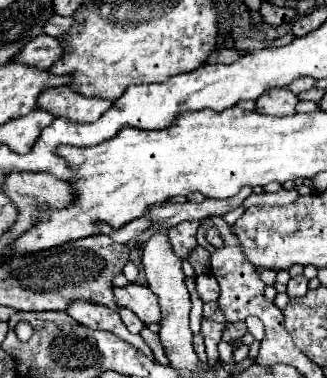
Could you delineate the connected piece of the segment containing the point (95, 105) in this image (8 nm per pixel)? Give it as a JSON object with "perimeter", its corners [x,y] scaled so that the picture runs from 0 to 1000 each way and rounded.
{"perimeter":[[[214,225],[153,230],[116,257],[116,283],[153,294],[165,310],[208,310],[232,325],[281,325],[336,288],[343,267],[239,251]]]}

